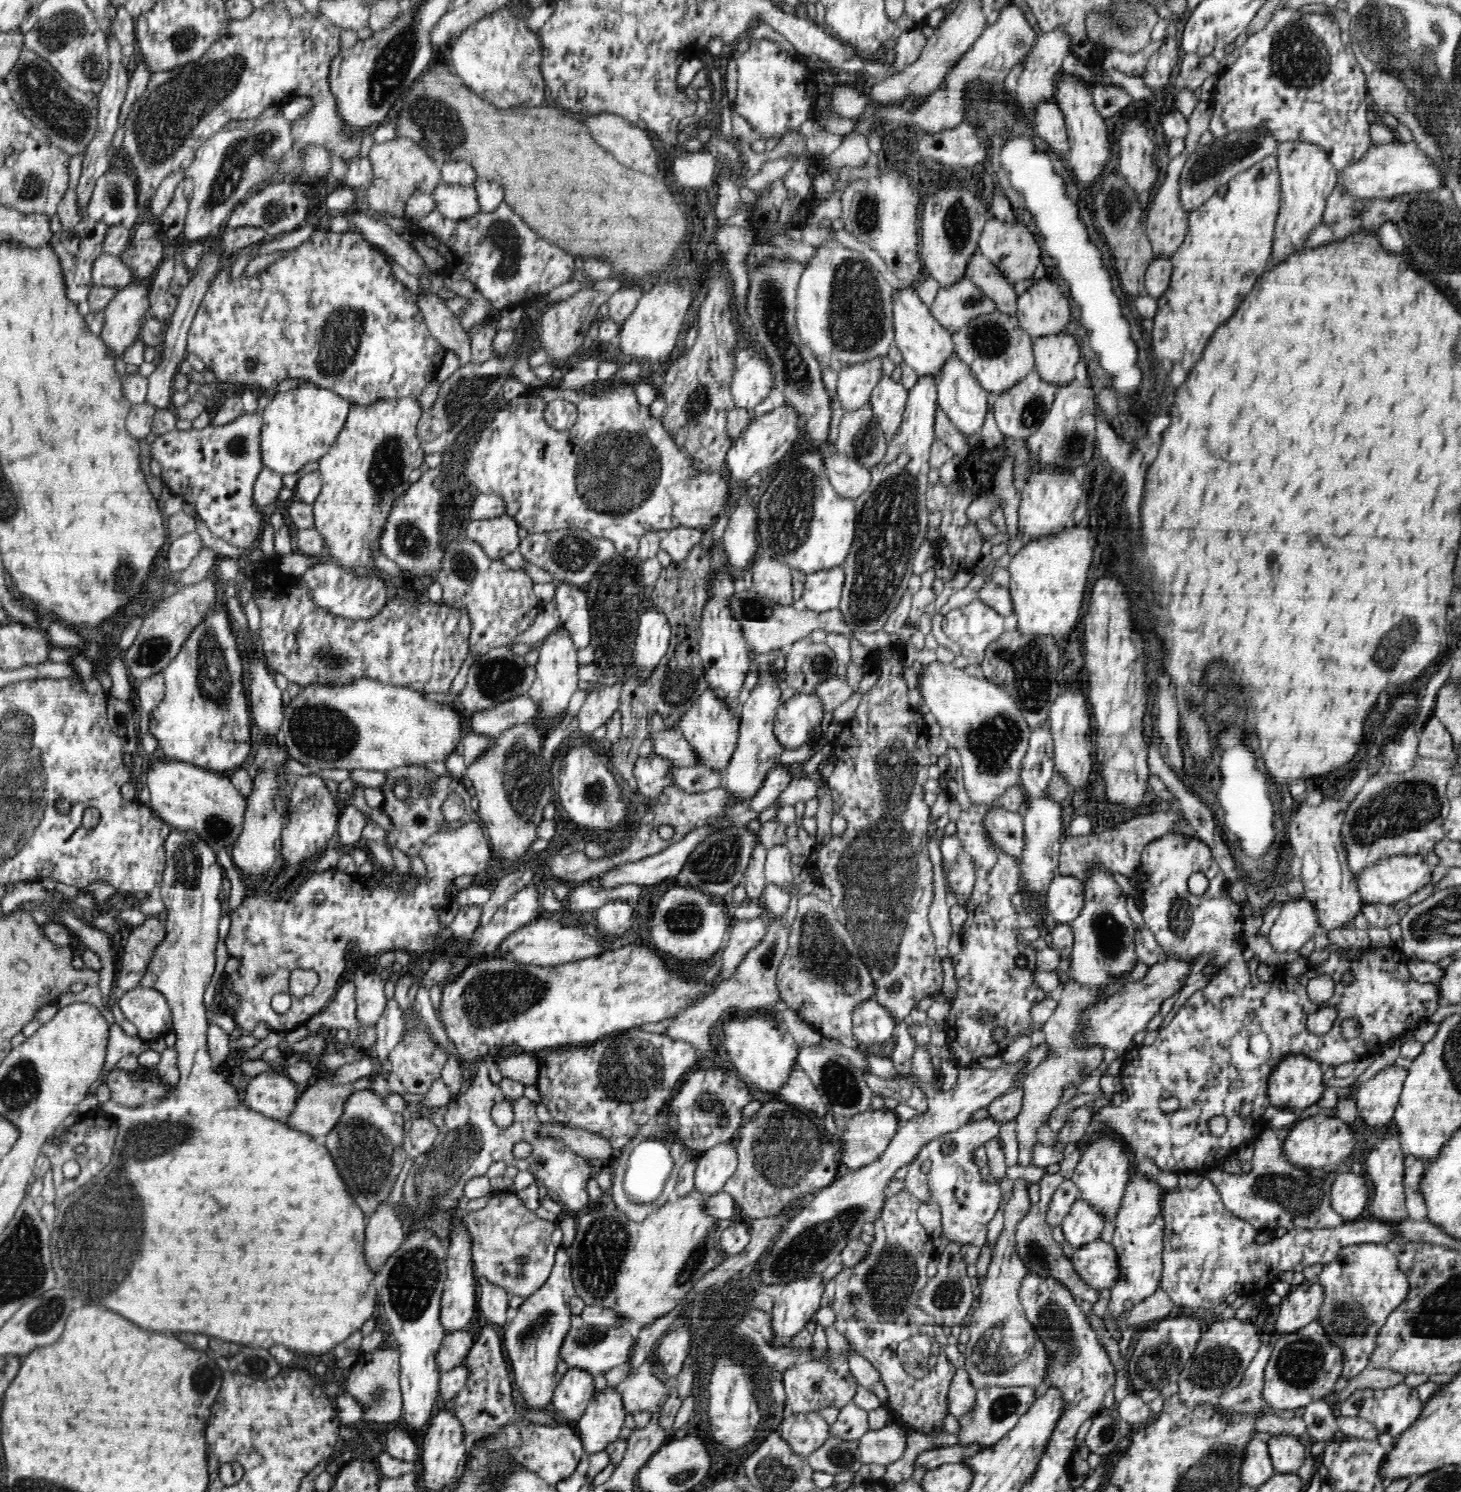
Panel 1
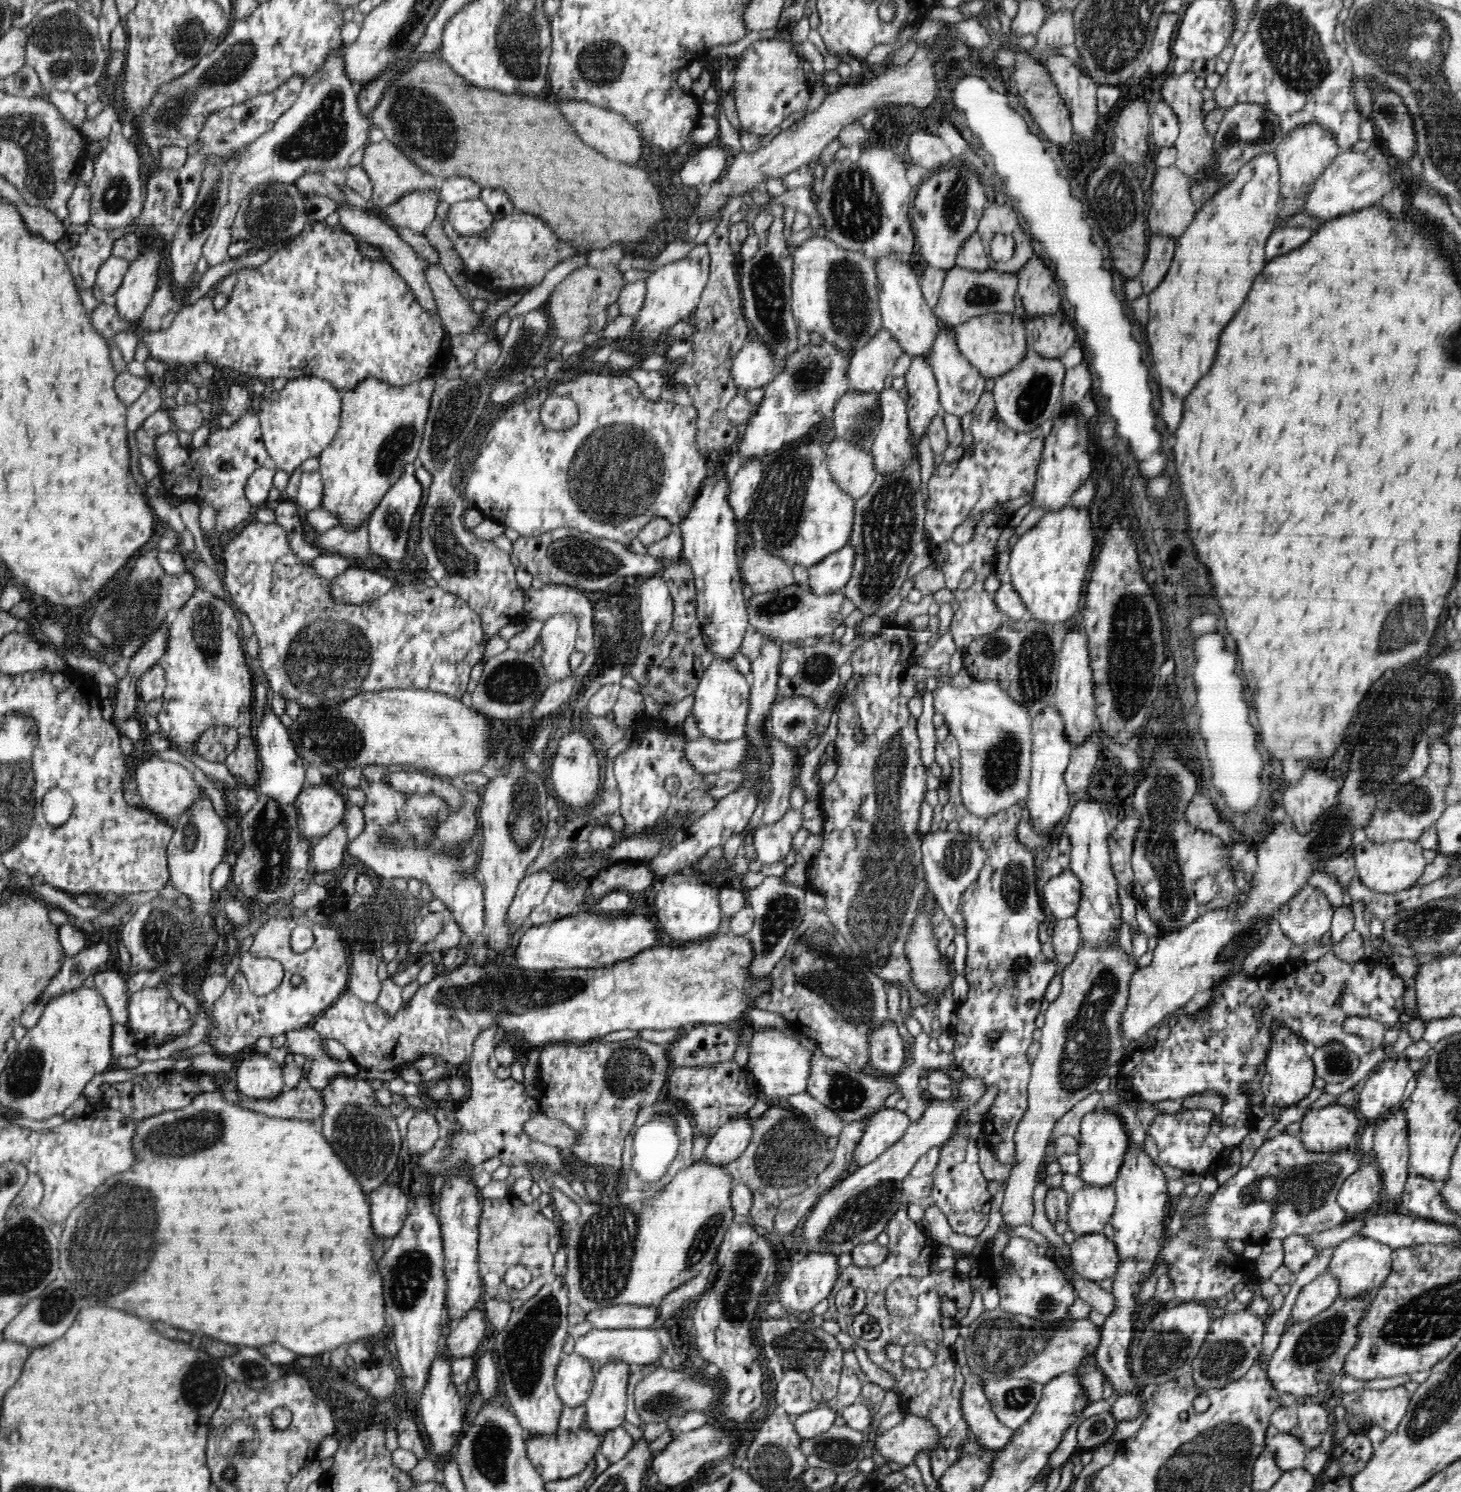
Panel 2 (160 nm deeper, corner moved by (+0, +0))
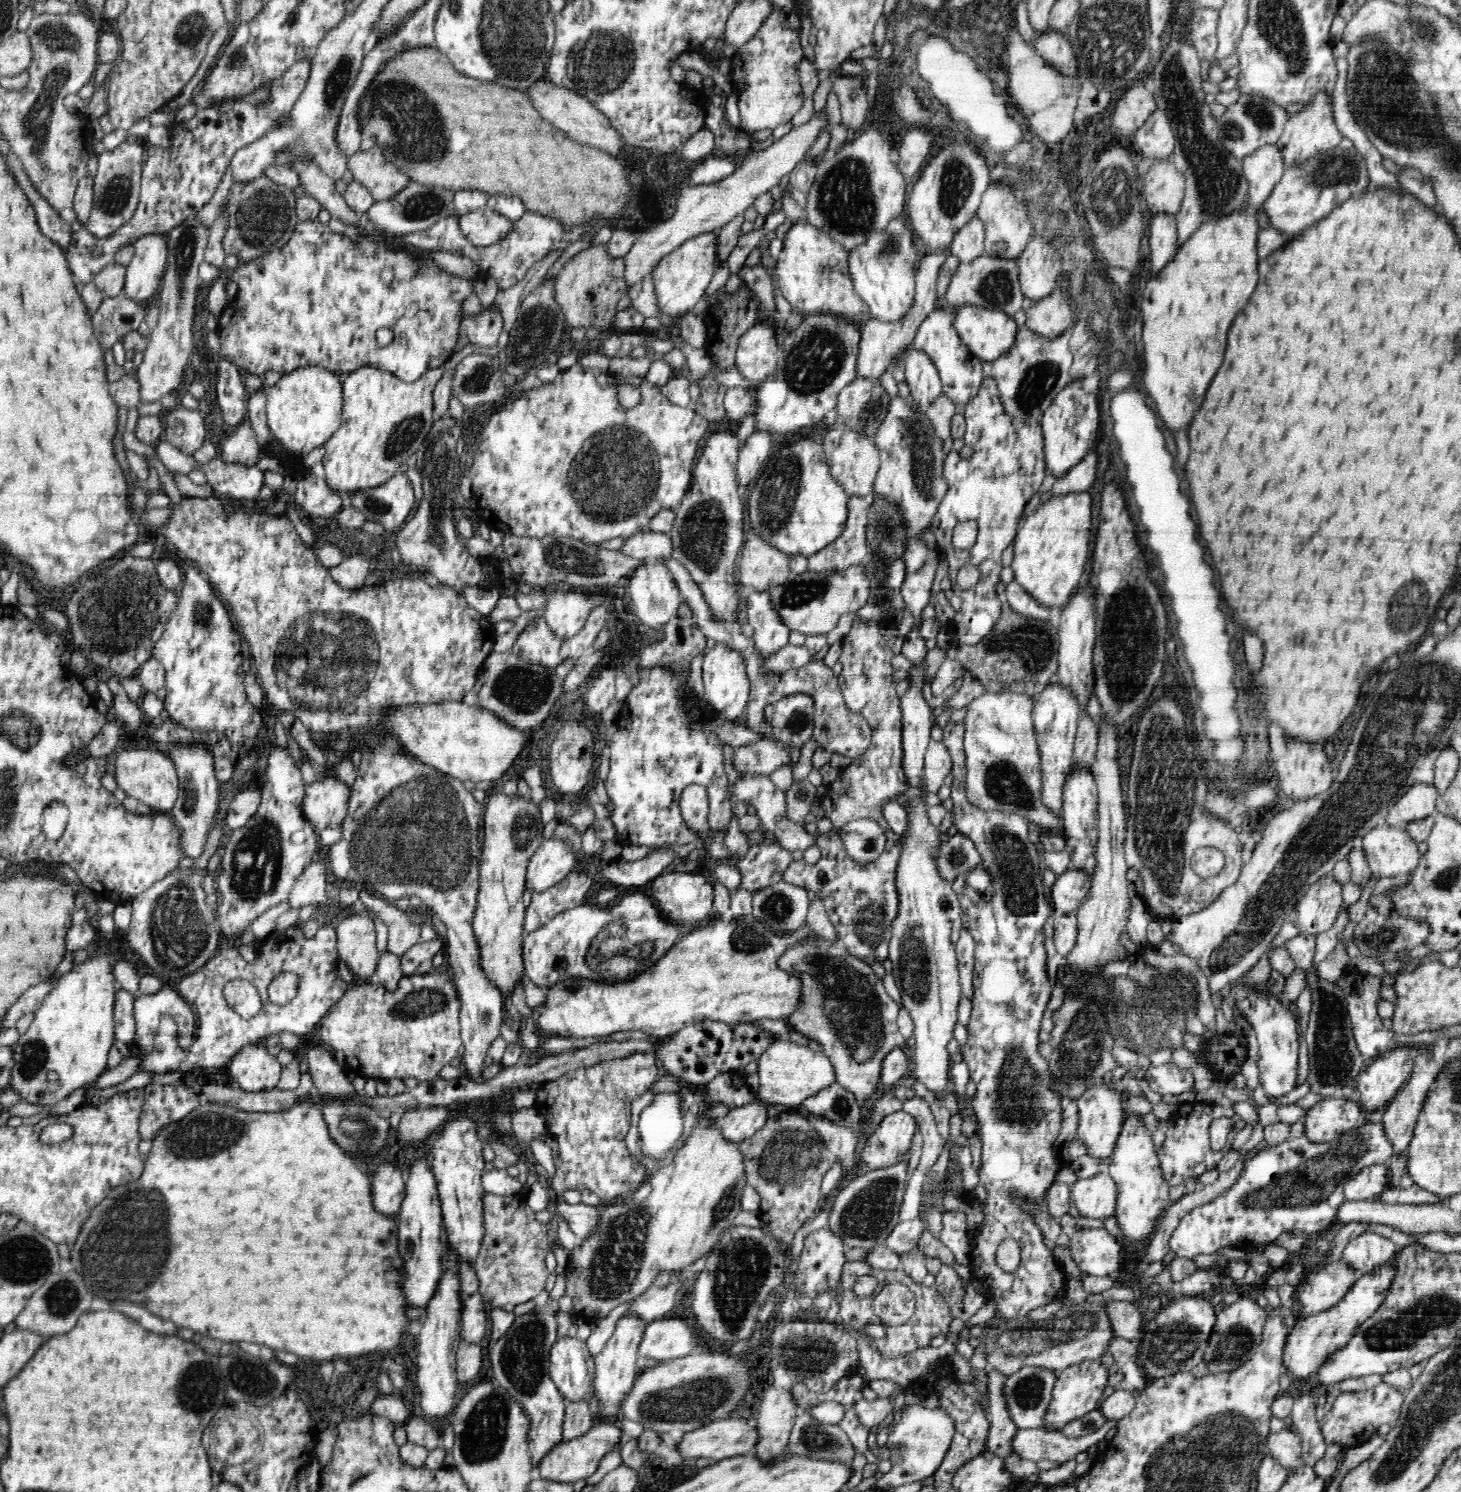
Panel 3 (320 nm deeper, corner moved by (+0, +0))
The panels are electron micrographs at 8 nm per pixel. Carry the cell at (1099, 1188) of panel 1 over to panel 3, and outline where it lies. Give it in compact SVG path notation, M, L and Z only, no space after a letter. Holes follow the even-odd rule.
M1111 1082L1090 1085L1077 1098L1077 1106L1079 1119L1076 1138L1084 1143L1086 1154L1096 1157L1096 1160L1110 1159L1126 1116L1122 1092L1116 1090Z

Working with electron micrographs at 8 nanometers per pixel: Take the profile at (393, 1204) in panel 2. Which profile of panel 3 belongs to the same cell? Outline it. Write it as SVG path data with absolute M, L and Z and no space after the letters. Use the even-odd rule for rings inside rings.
M380 1164L372 1176L372 1202L378 1212L398 1214L405 1197L405 1182L400 1170L392 1164Z

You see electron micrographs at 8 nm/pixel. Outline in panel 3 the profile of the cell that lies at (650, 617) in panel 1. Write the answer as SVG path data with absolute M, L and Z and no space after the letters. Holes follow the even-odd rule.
M661 559L650 560L635 568L628 590L630 590L633 610L642 624L662 631L663 626L677 616L682 596L677 582L674 581L674 575L670 575L668 565Z

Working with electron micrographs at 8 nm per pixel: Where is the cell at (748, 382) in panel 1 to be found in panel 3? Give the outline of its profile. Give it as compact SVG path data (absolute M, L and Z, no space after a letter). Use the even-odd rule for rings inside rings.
M756 319L752 328L739 338L736 348L735 363L744 378L757 385L773 374L780 359L776 356L776 352L778 352L778 345L776 344L778 342L776 341L774 323L770 320Z

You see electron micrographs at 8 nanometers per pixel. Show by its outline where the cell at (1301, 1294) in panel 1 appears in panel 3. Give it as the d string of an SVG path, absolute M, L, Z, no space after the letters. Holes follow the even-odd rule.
M1344 1260L1326 1263L1302 1285L1298 1294L1298 1317L1332 1308L1358 1279L1356 1270L1348 1268Z

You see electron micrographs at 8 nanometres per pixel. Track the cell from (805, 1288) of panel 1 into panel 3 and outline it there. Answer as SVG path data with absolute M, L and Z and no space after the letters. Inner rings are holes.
M828 1229L809 1233L803 1244L795 1274L797 1297L804 1294L814 1299L829 1288L834 1290L841 1280L843 1266L847 1261L844 1257L847 1248L840 1237Z

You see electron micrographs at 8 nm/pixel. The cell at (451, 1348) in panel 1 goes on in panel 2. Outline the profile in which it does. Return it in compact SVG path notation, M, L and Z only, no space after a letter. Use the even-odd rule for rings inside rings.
M478 1307L469 1310L460 1320L454 1323L452 1332L446 1336L444 1353L454 1360L456 1357L474 1355L486 1336L486 1317L484 1310Z

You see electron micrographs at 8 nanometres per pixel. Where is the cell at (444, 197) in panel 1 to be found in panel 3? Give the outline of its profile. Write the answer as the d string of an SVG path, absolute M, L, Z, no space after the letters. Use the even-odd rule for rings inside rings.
M480 206L476 211L458 215L457 221L464 236L476 246L490 246L500 242L512 230L512 220L497 214L489 206Z

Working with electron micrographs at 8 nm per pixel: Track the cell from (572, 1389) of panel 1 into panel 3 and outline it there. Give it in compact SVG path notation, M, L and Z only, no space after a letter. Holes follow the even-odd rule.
M564 1336L551 1346L550 1375L566 1402L588 1400L593 1395L595 1365L586 1342Z

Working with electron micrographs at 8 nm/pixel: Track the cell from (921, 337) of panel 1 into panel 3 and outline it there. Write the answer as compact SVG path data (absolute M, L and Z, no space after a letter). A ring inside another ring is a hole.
M902 220L888 224L880 233L872 233L867 240L848 255L848 268L855 290L868 305L869 315L889 323L900 321L915 302L916 247L913 232Z

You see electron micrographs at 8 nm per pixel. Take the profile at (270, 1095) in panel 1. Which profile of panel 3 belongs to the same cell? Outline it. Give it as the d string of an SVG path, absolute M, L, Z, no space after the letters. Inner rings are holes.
M262 1042L243 1046L231 1058L230 1074L233 1085L245 1091L267 1091L277 1088L282 1064L270 1055Z

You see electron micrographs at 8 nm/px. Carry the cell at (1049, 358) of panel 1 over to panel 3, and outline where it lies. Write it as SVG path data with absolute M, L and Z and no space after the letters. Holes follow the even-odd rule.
M1055 288L1047 297L1035 300L1025 310L1026 321L1037 336L1054 340L1072 324L1074 307L1070 303L1068 293L1062 288Z

